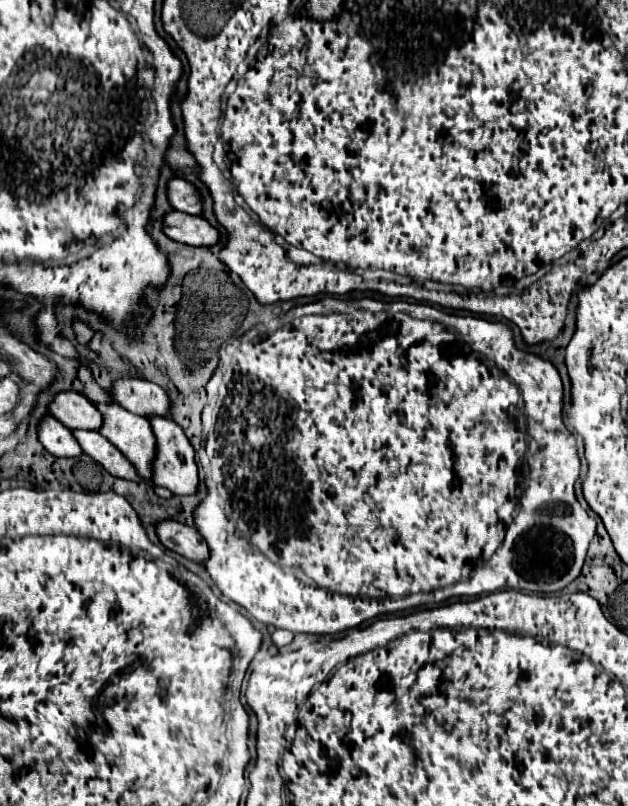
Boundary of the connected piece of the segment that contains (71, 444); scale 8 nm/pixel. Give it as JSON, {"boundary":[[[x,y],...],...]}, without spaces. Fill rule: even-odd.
{"boundary":[[[47,416],[39,426],[39,440],[41,444],[53,454],[61,458],[75,458],[83,454],[77,438],[71,430],[67,430],[61,422],[57,422],[53,416]]]}

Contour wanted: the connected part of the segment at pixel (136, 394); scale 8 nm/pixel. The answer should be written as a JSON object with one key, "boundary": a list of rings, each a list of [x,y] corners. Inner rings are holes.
{"boundary":[[[121,378],[111,382],[111,396],[131,414],[171,418],[171,398],[161,386],[145,378]]]}

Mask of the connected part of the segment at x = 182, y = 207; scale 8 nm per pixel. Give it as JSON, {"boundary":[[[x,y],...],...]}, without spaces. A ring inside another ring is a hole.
{"boundary":[[[171,178],[167,182],[167,202],[173,210],[185,214],[201,214],[201,198],[197,190],[183,178]]]}

